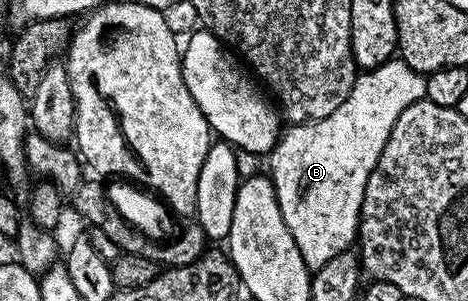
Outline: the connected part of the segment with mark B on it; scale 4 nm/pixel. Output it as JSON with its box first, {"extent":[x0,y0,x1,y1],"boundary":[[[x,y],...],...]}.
{"extent":[267,56,426,271],"boundary":[[[394,56],[382,66],[358,73],[347,100],[331,116],[323,116],[318,122],[290,125],[268,153],[267,177],[273,182],[279,212],[310,271],[323,268],[327,260],[354,245],[367,180],[391,136],[391,128],[395,128],[395,120],[399,120],[399,112],[425,98],[425,80],[426,75],[415,72],[400,56]]]}

